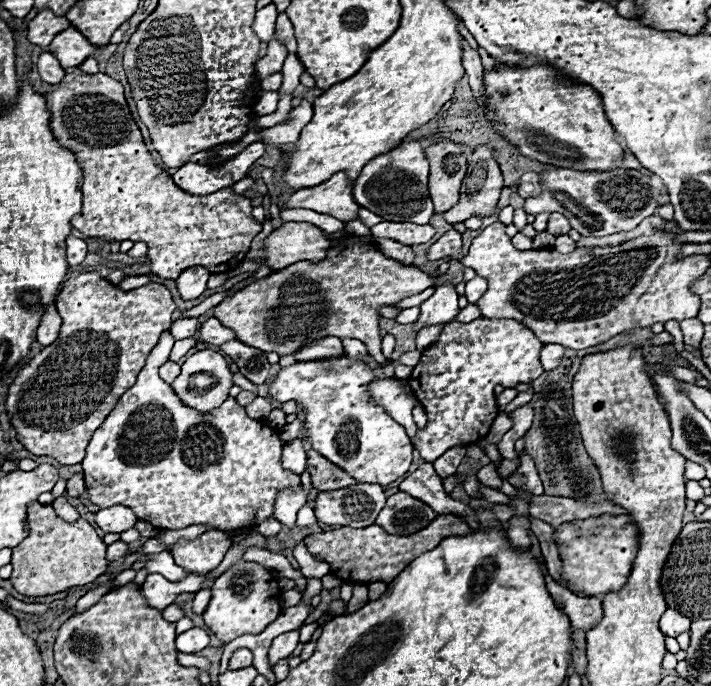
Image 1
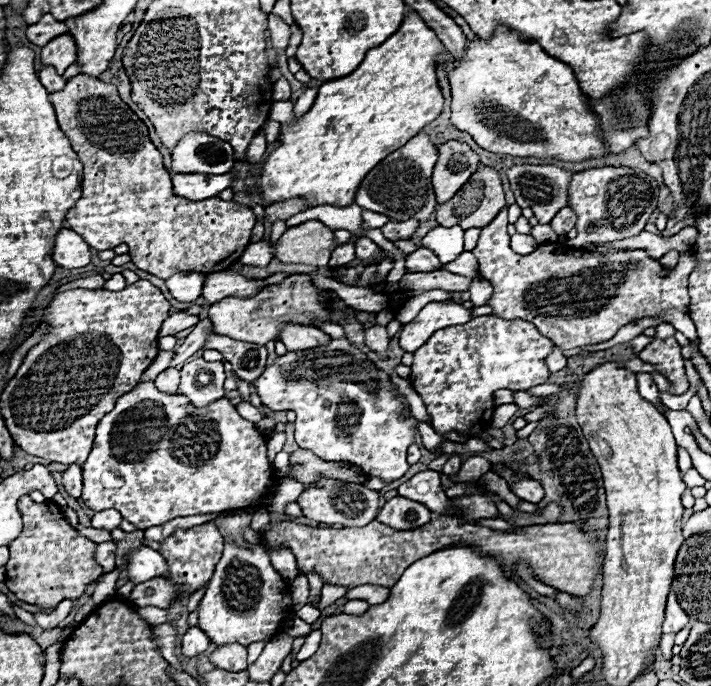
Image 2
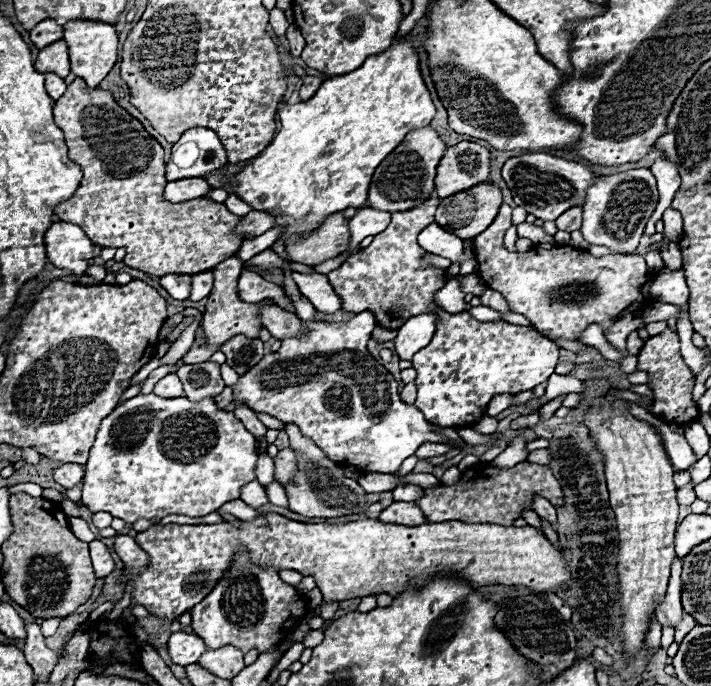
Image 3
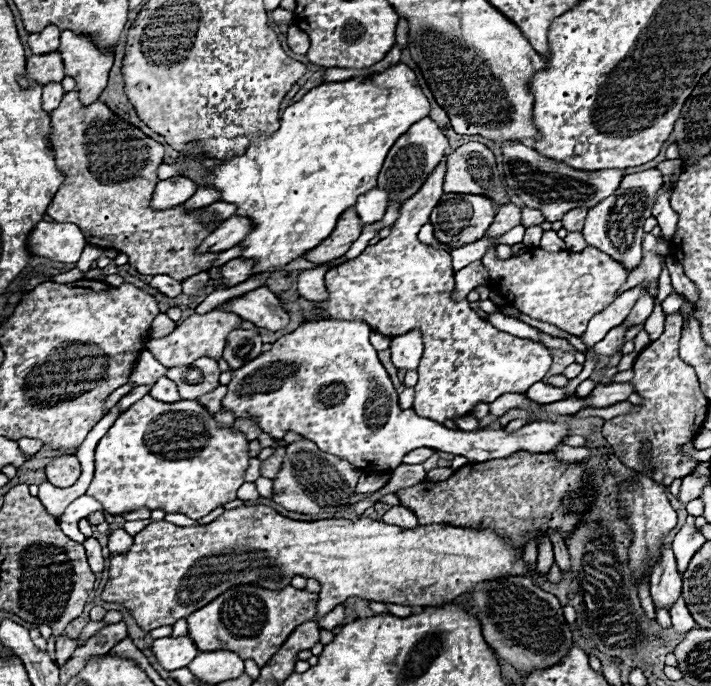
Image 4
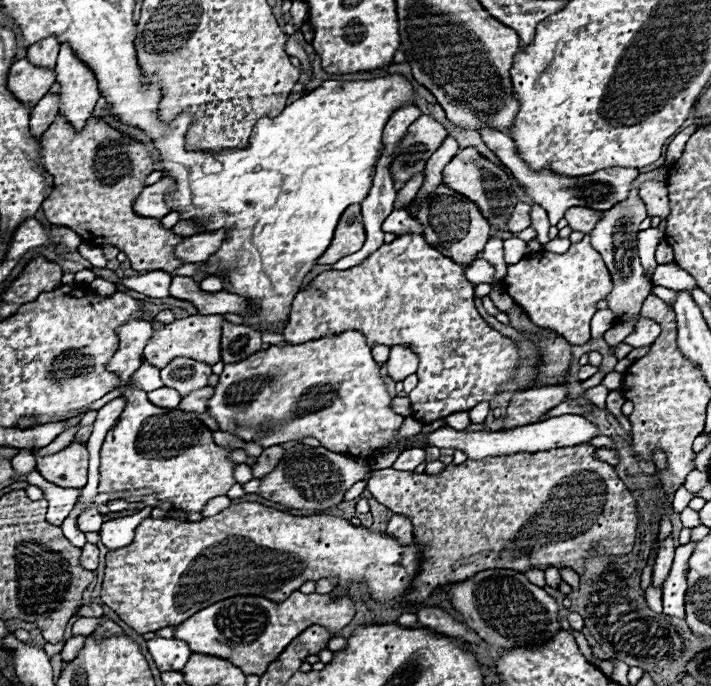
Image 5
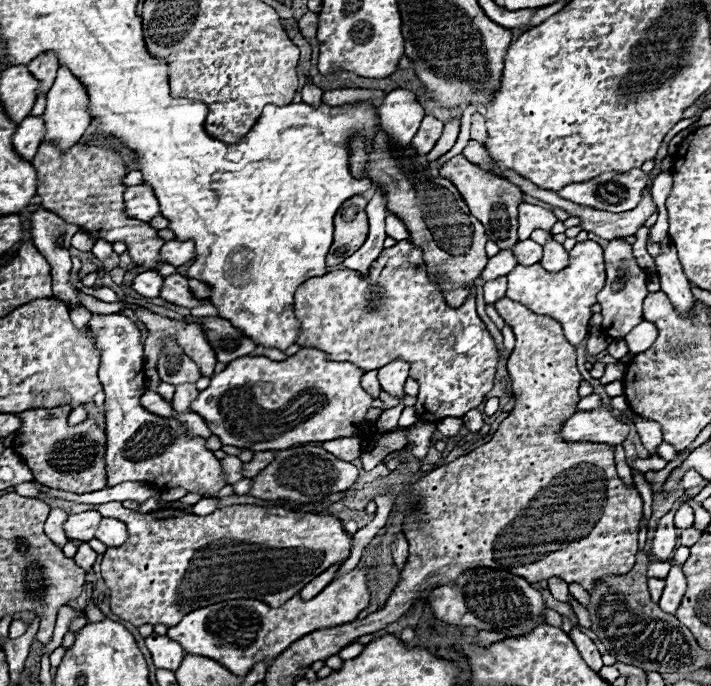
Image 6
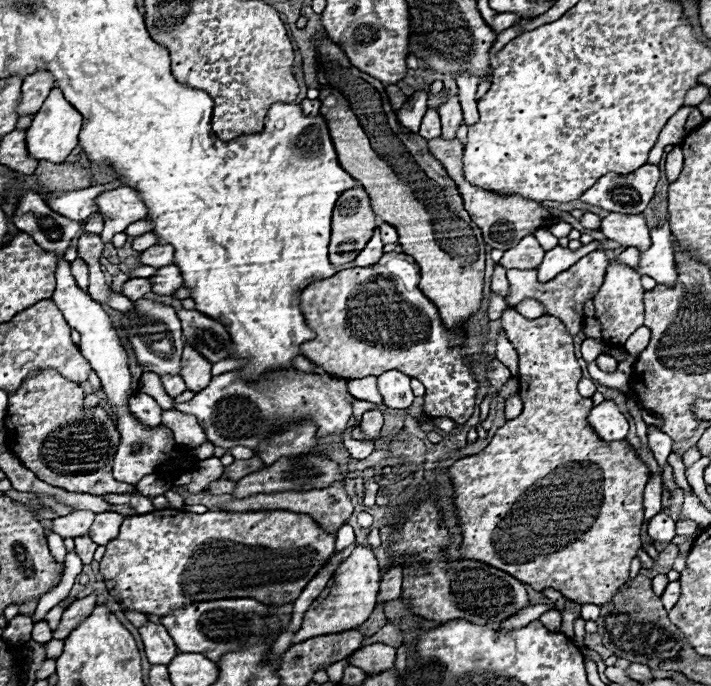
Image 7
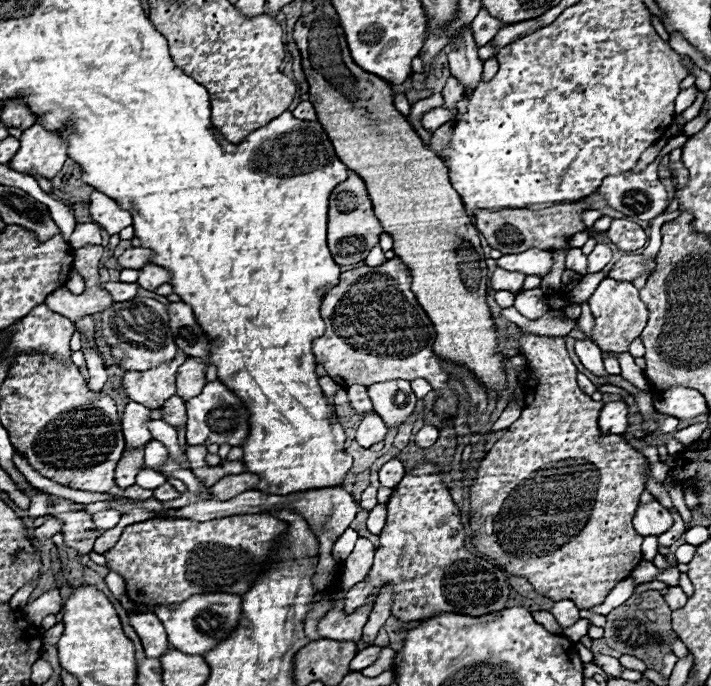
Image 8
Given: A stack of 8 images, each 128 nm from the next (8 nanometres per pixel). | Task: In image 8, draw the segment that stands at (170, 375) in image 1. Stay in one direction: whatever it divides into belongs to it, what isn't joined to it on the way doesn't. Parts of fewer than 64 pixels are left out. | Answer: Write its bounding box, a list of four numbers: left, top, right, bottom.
[122,402,152,450]

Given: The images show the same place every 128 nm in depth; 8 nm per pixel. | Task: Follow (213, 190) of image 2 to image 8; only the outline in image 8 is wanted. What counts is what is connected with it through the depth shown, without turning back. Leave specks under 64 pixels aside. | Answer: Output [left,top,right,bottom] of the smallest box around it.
[90,190,132,234]

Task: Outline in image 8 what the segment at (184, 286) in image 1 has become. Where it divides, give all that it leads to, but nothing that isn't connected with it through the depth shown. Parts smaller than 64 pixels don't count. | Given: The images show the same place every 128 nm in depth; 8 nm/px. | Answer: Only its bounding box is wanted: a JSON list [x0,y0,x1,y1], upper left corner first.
[102,282,138,302]

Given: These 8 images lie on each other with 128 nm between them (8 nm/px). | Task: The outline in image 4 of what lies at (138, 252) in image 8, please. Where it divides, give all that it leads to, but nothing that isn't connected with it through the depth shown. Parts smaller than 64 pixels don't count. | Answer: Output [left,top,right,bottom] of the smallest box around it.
[196,216,252,252]

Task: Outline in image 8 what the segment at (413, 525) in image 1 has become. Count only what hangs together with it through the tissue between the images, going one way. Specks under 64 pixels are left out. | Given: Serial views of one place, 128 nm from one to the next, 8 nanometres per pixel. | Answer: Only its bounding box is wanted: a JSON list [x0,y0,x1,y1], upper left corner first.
[362,586,392,644]

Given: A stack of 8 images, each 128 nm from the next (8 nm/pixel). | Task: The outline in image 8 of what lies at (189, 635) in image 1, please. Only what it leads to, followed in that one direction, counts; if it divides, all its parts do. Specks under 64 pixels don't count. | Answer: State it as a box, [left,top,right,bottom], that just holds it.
[130,612,170,658]

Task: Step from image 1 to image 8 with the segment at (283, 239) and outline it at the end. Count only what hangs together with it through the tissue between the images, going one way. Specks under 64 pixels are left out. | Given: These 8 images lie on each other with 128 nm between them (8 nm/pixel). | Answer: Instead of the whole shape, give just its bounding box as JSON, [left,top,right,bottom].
[328,172,382,266]

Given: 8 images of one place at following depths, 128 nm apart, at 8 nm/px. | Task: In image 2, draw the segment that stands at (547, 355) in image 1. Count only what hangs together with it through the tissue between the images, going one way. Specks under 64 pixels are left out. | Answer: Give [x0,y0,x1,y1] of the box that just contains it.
[546,348,566,372]

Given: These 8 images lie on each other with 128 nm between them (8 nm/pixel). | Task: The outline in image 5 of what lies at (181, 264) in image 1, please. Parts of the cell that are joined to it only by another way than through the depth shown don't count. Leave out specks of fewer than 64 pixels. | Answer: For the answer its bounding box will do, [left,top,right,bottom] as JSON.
[40,116,182,274]

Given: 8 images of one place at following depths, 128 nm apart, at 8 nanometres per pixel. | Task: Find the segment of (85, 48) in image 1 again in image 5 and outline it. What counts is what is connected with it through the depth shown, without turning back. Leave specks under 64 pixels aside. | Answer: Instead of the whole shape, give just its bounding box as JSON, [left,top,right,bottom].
[8,58,56,104]

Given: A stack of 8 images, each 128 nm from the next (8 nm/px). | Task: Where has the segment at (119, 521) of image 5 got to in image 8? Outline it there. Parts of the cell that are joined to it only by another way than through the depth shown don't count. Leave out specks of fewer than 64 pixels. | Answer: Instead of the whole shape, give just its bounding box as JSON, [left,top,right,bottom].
[92,510,122,530]

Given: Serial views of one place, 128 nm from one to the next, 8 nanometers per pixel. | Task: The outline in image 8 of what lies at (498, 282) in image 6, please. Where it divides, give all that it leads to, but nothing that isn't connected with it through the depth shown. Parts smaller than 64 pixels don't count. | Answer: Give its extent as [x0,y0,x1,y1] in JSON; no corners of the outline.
[502,308,576,336]

